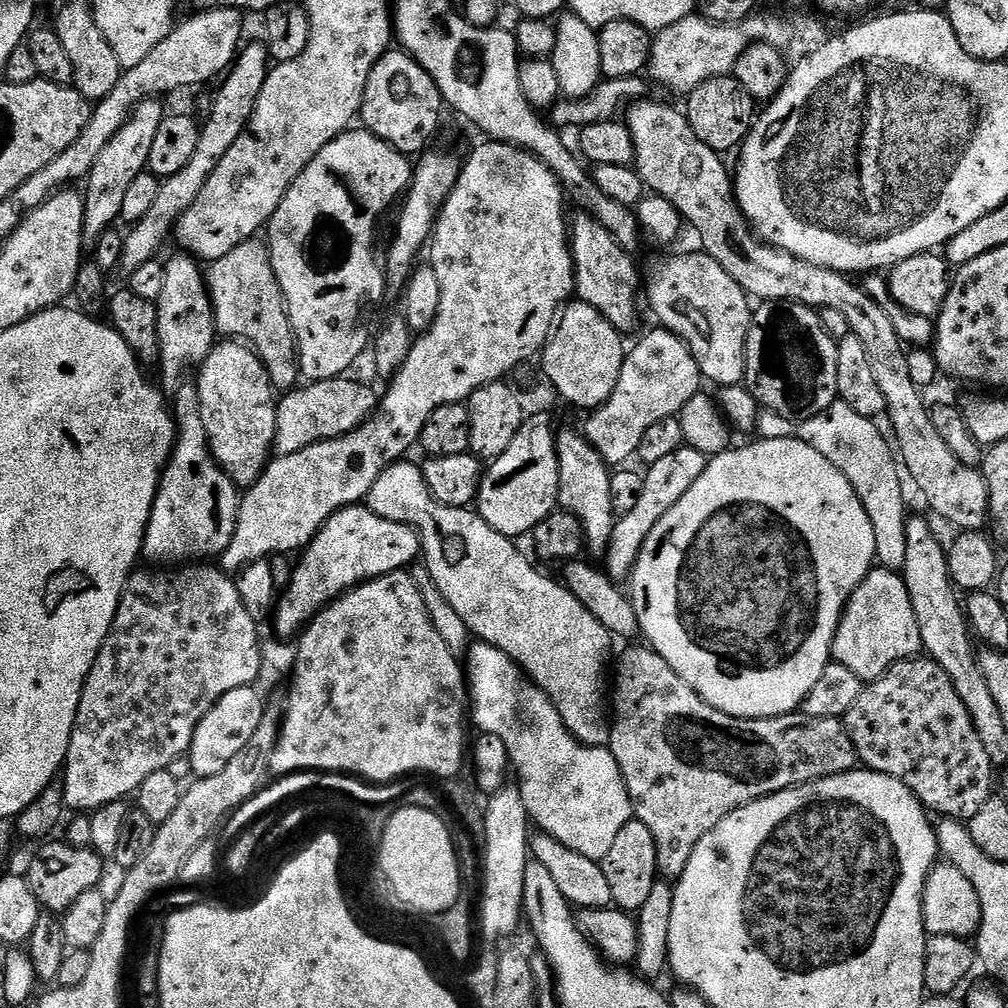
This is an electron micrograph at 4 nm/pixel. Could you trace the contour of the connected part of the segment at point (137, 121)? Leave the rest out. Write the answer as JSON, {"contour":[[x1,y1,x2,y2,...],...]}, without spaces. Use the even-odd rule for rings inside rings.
{"contour":[[156,98,141,101,124,122,124,125,110,138,110,142,98,155,93,168,86,177,88,189,83,189,84,197,84,243,94,246,102,233,113,227,122,214,122,202,126,199,126,189,130,182,138,178,138,174,146,171,150,158,150,146,154,143,154,134,158,134,158,126,166,115,166,109]]}

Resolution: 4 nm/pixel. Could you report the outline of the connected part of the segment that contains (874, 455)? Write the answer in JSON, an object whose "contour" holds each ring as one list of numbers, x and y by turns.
{"contour":[[837,402,822,414,798,421,777,412,761,411,756,419,755,435,762,440,790,440,795,437,814,446,814,450,818,450,818,454,822,454,822,458,833,464,854,486,870,518,870,526,874,526,874,546,879,567,900,570,906,560,906,526,909,517,904,512,904,488,900,485,902,472,889,437,884,437,876,424,879,423,873,417,857,414,850,410,850,406]]}

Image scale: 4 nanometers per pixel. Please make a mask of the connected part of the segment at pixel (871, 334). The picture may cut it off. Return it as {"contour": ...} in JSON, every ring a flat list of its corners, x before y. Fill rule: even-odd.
{"contour":[[641,98,627,105,626,123,632,141,636,147,636,172,641,178,643,187,649,193,662,196,673,204,680,211,681,217,700,235,699,247,707,252,742,290,747,292,749,297,756,302,771,302,774,300,785,300,791,304,804,304,807,308,821,309,829,308,838,310,845,316,848,323,848,331,851,335,862,342,866,350,866,359,870,361,870,370,874,374,874,382,878,382,878,390,882,390,884,399,884,411,886,420,892,423,891,435,894,437,895,447,898,449,899,459,902,461,903,471,910,479,916,483,918,491,924,495,924,500,941,516,944,520,949,520,960,530,980,530,985,527,988,520,988,491,984,474,980,468,971,468,958,458,954,458,954,453,946,447,946,442,934,430,932,413,929,405,924,405,921,389,914,384,914,378,910,378,910,366,908,365,908,352,906,346,898,338,894,330,894,322,890,322,890,317,886,315,886,310,866,294,859,283,856,284,851,275,830,270,826,266,814,266,814,262,806,262,786,254,781,248,775,248,773,244,765,244,759,236,752,230,752,225,744,217,744,212,740,204,736,201,736,189,734,187,734,176,723,164,721,153,710,150,698,134,690,126,687,115,676,108,671,108,668,104,663,104,660,100,653,98]]}

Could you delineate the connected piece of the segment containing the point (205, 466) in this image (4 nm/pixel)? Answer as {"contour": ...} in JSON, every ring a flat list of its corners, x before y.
{"contour":[[181,381,172,398,175,399,172,413,176,421,176,441,160,476,141,552,145,561,156,566,178,566,194,559,223,555,233,537,240,508,240,490,208,449,195,381]]}

